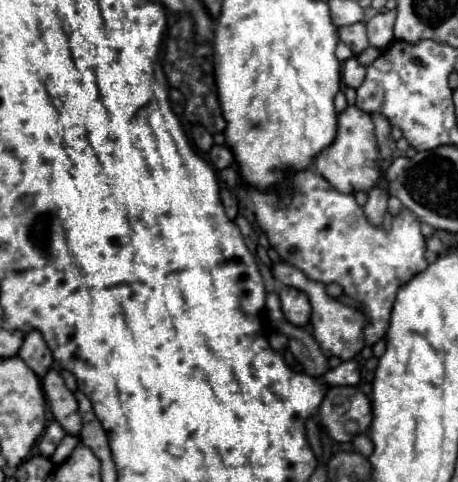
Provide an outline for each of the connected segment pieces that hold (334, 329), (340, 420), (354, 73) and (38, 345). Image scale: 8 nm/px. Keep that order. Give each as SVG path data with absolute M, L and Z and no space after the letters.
M312 286L308 288L308 298L310 298L310 304L312 304L312 332L314 332L314 338L316 342L320 344L322 352L326 356L336 356L340 360L350 360L354 358L362 348L364 348L364 324L366 324L366 318L362 316L360 310L352 308L352 306L346 306L346 304L340 304L338 300L330 298L322 286Z
M356 386L330 388L320 404L320 418L334 440L350 442L356 434L364 434L372 422L370 400Z
M352 56L350 60L343 63L342 82L350 88L358 88L366 78L366 68Z
M30 330L30 332L26 334L24 344L22 344L18 356L20 356L40 378L50 370L52 360L54 360L54 358L52 358L52 352L48 350L48 346L46 346L46 342L44 342L44 338L42 338L42 334L40 334L38 330Z

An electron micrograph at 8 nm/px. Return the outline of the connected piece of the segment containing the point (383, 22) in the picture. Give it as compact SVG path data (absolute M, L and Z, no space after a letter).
M396 10L392 12L386 12L386 14L380 14L376 18L372 18L370 22L366 22L366 28L368 28L368 40L370 40L370 46L372 48L382 48L386 46L394 36L392 36L392 26L394 26L394 14Z

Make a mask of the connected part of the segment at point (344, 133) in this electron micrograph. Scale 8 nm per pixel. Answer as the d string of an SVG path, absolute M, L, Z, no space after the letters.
M346 106L346 110L338 112L338 134L334 142L324 148L316 158L316 170L338 190L344 194L354 194L356 190L370 190L380 180L378 170L378 148L374 136L374 124L370 114L358 110L356 106Z

